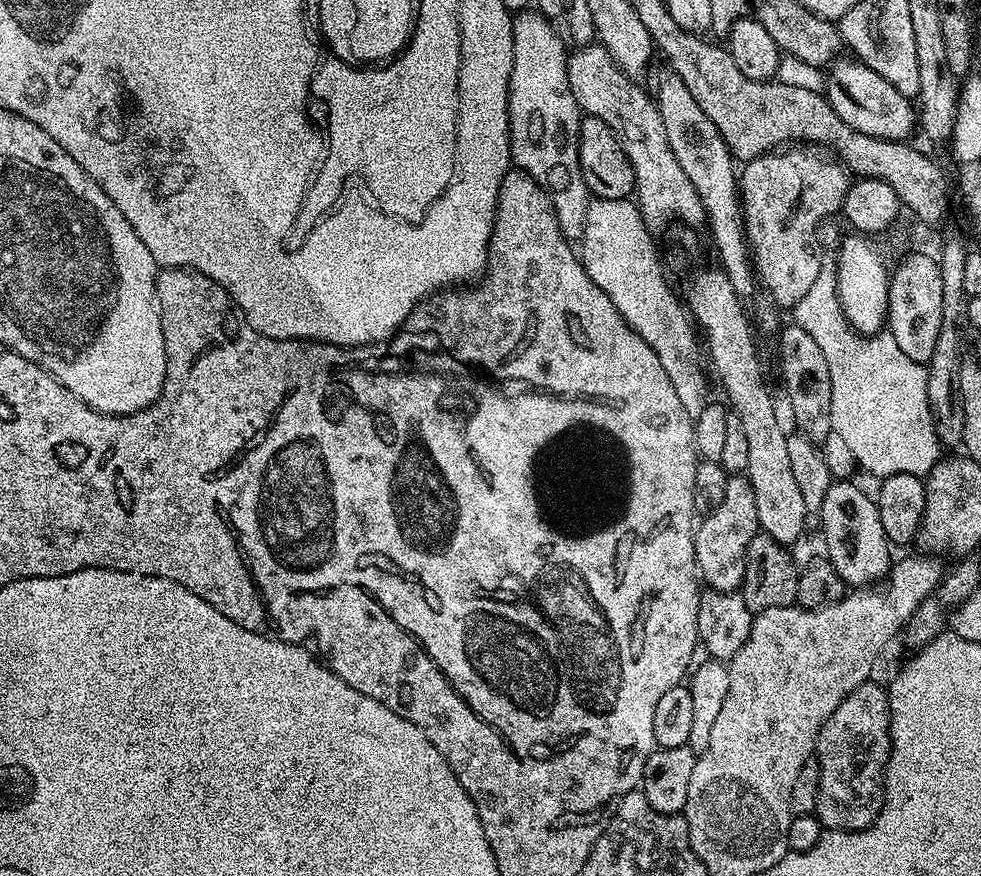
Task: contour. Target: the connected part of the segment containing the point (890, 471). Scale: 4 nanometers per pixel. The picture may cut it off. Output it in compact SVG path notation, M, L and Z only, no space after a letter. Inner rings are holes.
M832 266L821 267L818 278L814 278L814 286L806 290L806 294L794 309L795 327L806 330L814 342L818 342L822 354L826 354L826 366L830 370L830 422L835 439L844 443L844 448L875 478L893 476L894 474L914 474L927 477L936 461L941 459L942 445L936 433L936 423L930 410L930 402L926 394L926 378L928 370L925 365L914 362L914 358L906 358L894 342L892 333L881 330L871 338L865 338L857 332L848 319L836 296L836 270Z

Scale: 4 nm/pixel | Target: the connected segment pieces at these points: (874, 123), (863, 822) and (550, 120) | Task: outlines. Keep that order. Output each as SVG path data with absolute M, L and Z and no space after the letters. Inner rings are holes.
M855 58L837 59L826 72L826 95L828 104L856 132L874 138L904 142L909 139L912 128L917 127L918 112L909 97L898 94L882 74L874 74L870 66Z
M866 683L855 688L847 698L830 714L830 718L822 726L822 730L816 739L816 750L814 753L814 764L820 767L820 777L816 780L816 816L820 819L821 829L829 832L861 832L863 828L869 828L878 818L878 814L884 805L884 771L888 765L888 759L892 753L892 715L890 714L890 702L885 685Z
M525 10L512 22L512 69L510 70L510 90L508 91L508 121L512 139L512 163L519 171L525 172L534 182L547 192L556 211L558 226L569 242L576 242L584 234L590 193L586 178L580 169L578 158L578 134L582 113L568 81L569 49L564 49L563 35L552 29L553 21L541 16L536 10Z

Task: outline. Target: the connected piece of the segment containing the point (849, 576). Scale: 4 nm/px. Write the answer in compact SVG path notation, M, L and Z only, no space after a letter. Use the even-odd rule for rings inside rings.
M833 481L829 490L822 500L822 506L818 513L818 519L822 526L824 542L826 544L825 553L835 568L835 572L843 578L845 585L857 588L875 585L883 581L891 571L892 550L890 542L885 537L885 530L882 529L882 522L879 517L875 499L868 495L852 482Z

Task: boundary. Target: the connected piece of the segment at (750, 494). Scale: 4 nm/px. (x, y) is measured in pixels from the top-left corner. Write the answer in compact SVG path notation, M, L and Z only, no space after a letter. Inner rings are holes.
M729 475L722 506L707 513L694 528L696 571L711 591L734 592L743 585L746 574L746 546L750 546L759 531L761 526L758 522L758 505L754 502L754 486L748 481L747 475Z

